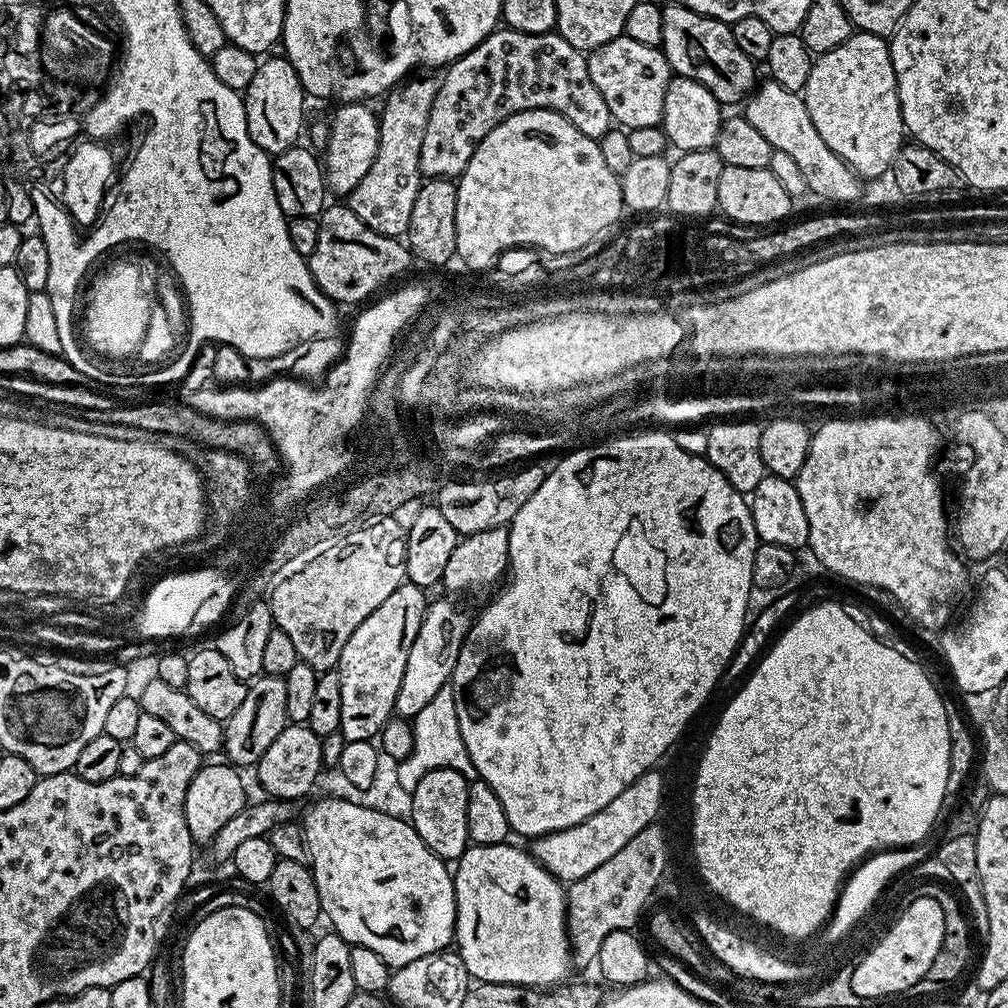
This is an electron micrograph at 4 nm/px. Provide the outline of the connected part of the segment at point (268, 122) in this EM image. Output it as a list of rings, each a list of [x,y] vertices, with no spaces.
[[[287,59],[275,62],[273,68],[262,66],[243,95],[248,137],[259,151],[275,156],[293,147],[299,140],[304,122],[304,106],[308,102],[297,72]]]

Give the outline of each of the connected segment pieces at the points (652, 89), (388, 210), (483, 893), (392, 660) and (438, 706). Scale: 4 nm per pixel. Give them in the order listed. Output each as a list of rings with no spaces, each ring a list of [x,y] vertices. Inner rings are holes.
[[[622,35],[587,53],[587,57],[590,78],[594,86],[598,86],[598,94],[606,98],[606,106],[610,106],[610,114],[617,125],[631,130],[642,126],[657,126],[663,121],[668,81],[673,79],[674,73],[668,67],[668,59],[660,48],[642,46],[642,42],[634,42],[630,37]]]
[[[416,74],[396,85],[387,93],[383,101],[384,113],[379,113],[380,145],[374,158],[374,166],[370,166],[370,174],[354,186],[354,190],[346,198],[347,206],[374,230],[383,236],[403,237],[410,226],[410,213],[414,211],[414,198],[418,198],[418,190],[422,183],[420,175],[420,155],[422,154],[422,138],[426,138],[426,126],[430,122],[430,106],[434,106],[434,98],[438,87],[437,77],[432,74]]]
[[[512,842],[482,846],[472,844],[454,864],[454,883],[456,885],[456,938],[454,948],[460,951],[459,963],[465,973],[473,981],[481,984],[517,984],[523,988],[548,990],[560,986],[569,979],[568,967],[573,967],[574,961],[568,942],[568,909],[566,907],[566,888],[561,881],[547,872],[527,851],[515,848]]]
[[[403,583],[350,634],[350,642],[342,646],[338,671],[342,682],[342,718],[340,732],[345,741],[372,740],[384,731],[385,724],[396,712],[398,686],[406,671],[406,658],[410,646],[422,626],[424,611],[430,603],[425,589]]]
[[[451,687],[438,690],[438,694],[434,694],[434,699],[414,717],[411,725],[412,752],[398,764],[398,782],[402,784],[403,790],[412,793],[418,782],[422,782],[426,774],[430,774],[430,770],[449,768],[458,770],[466,777],[471,777],[475,773],[476,767],[466,750],[466,742],[462,742],[462,730],[458,726],[458,714]]]

